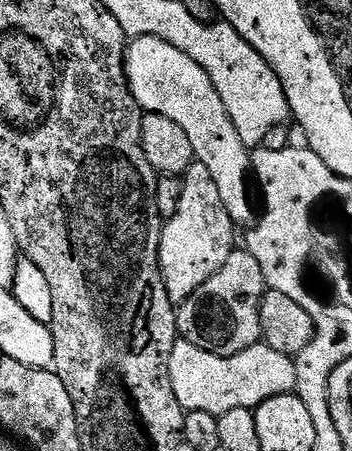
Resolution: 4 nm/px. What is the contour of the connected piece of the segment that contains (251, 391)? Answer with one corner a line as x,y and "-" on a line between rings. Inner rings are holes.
179,338
172,346
172,354
170,361
166,363
166,369
170,372
176,402
180,402
182,409
186,412
204,410
217,417
233,408
253,410
268,398
285,396
296,389
294,360
280,354
280,350
272,350
261,342
240,354
217,356

